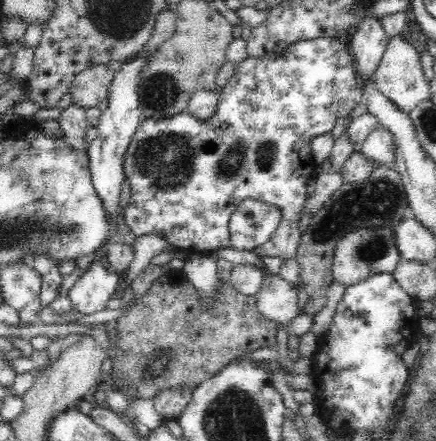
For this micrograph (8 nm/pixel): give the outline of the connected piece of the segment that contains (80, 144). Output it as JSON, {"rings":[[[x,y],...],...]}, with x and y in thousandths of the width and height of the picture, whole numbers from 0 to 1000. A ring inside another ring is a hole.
{"rings":[[[161,238],[140,254],[131,274],[138,311],[151,320],[151,329],[174,345],[200,347],[206,320],[195,317],[197,295],[204,290],[197,252],[179,238]]]}

